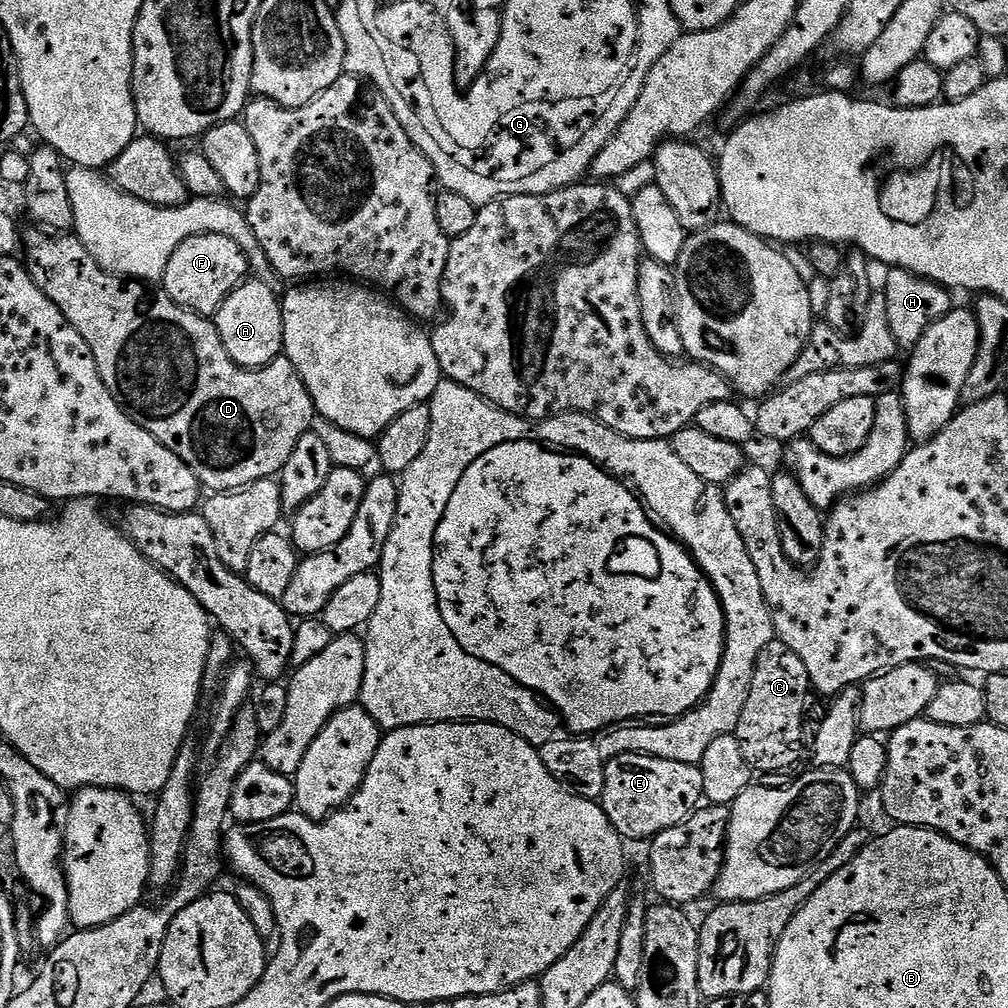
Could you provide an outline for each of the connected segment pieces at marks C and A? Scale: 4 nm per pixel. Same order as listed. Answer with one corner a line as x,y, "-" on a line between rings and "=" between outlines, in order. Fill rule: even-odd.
773,638
758,654
756,669
752,675
750,694
746,706
742,706
742,718
734,733
742,746
742,758
751,766
753,773
780,772
792,768
800,760
800,751
806,744
800,739
804,732
804,703
808,700
810,685
806,665
790,646
=
249,278
238,285
222,302
216,312
214,323
222,338
222,346
226,346
226,354
240,368
264,368
275,360
281,359
284,350
284,309
277,289
266,286
259,278

